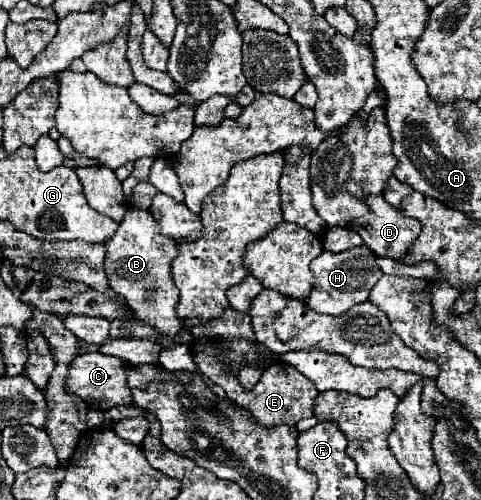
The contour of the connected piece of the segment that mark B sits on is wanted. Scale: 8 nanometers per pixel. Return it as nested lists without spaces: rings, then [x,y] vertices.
[[[129,207],[124,221],[118,225],[114,237],[106,239],[106,275],[110,287],[126,297],[128,307],[134,315],[146,325],[154,325],[162,337],[176,337],[184,325],[178,321],[176,303],[178,303],[178,289],[172,281],[170,263],[178,255],[176,243],[166,237],[150,211],[140,211]]]

